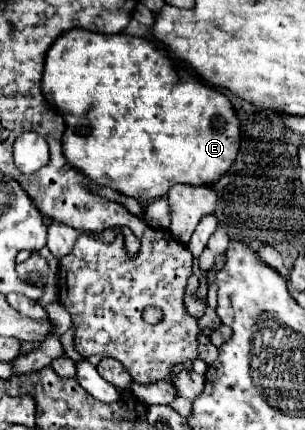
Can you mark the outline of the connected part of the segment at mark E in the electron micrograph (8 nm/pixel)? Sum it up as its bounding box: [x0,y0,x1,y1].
[43,28,241,204]

